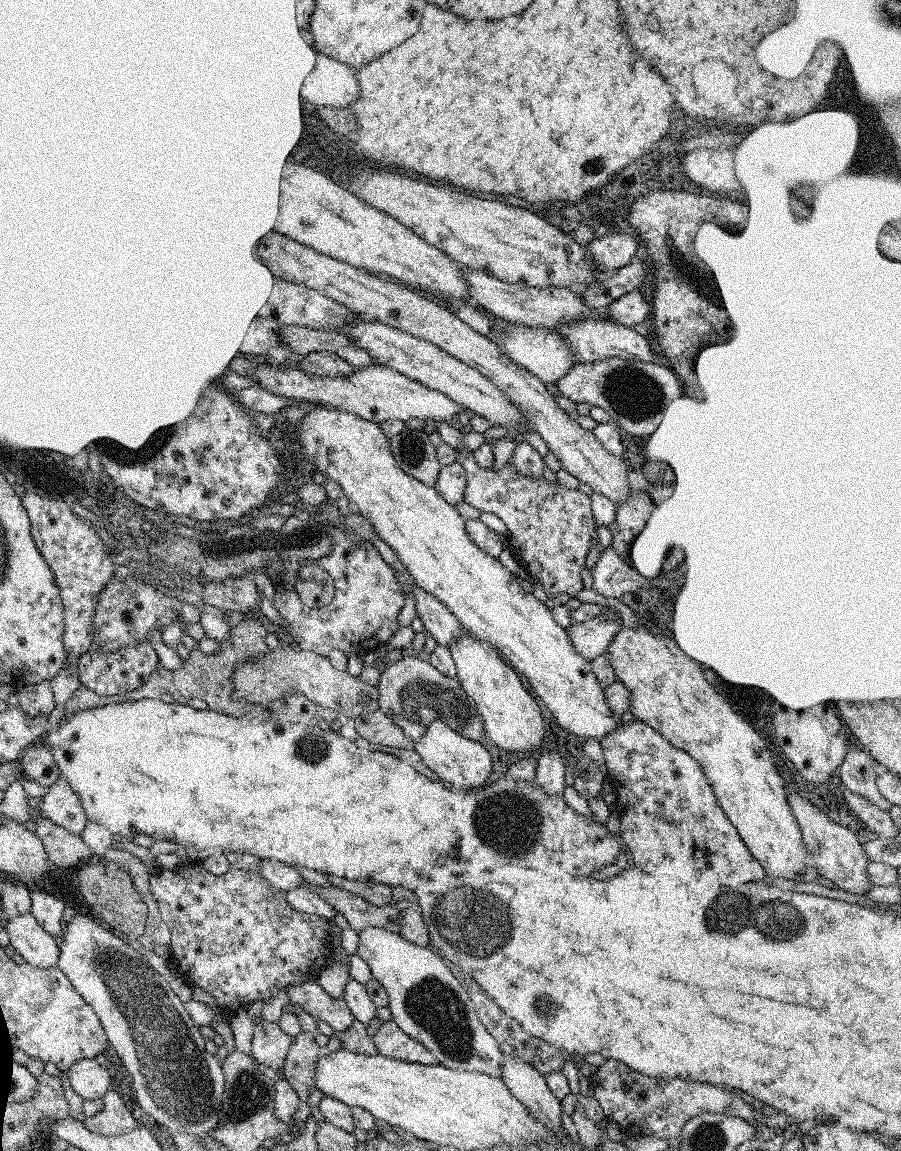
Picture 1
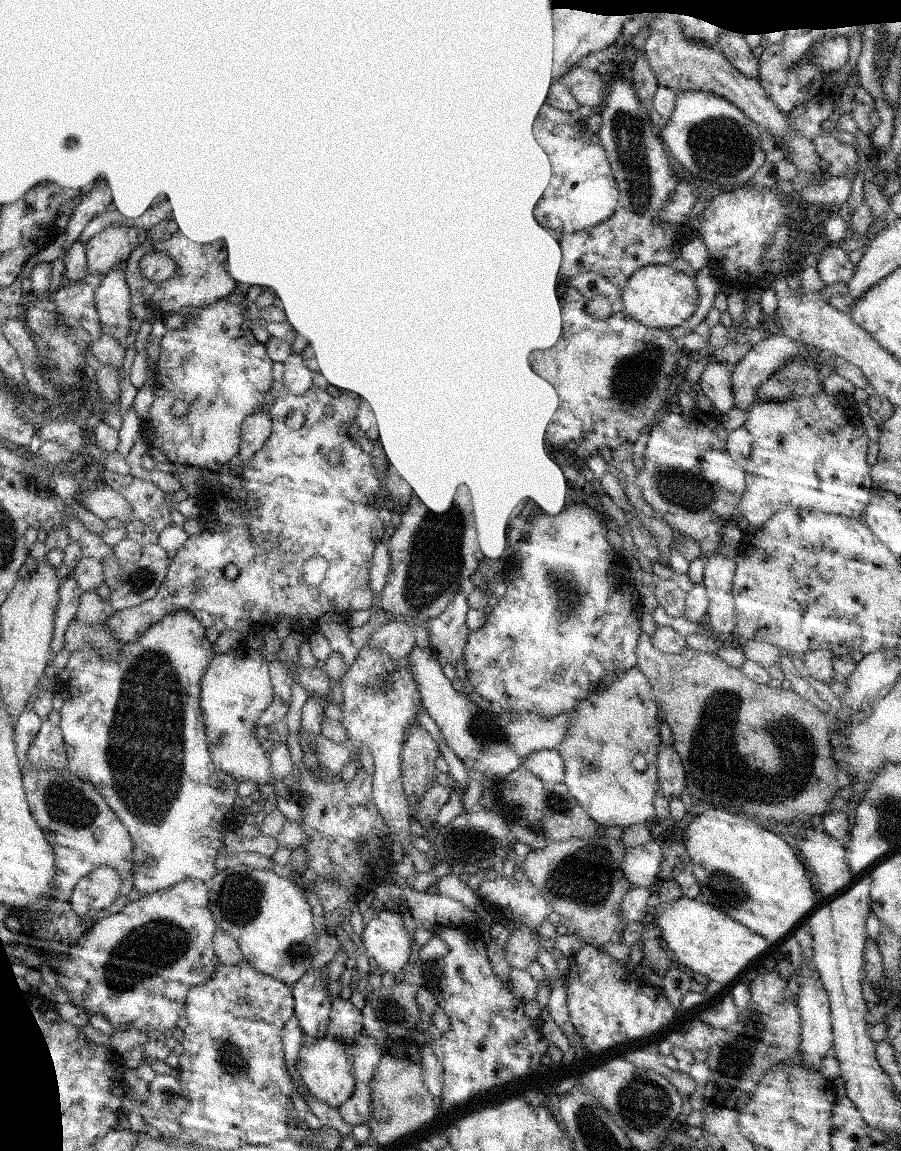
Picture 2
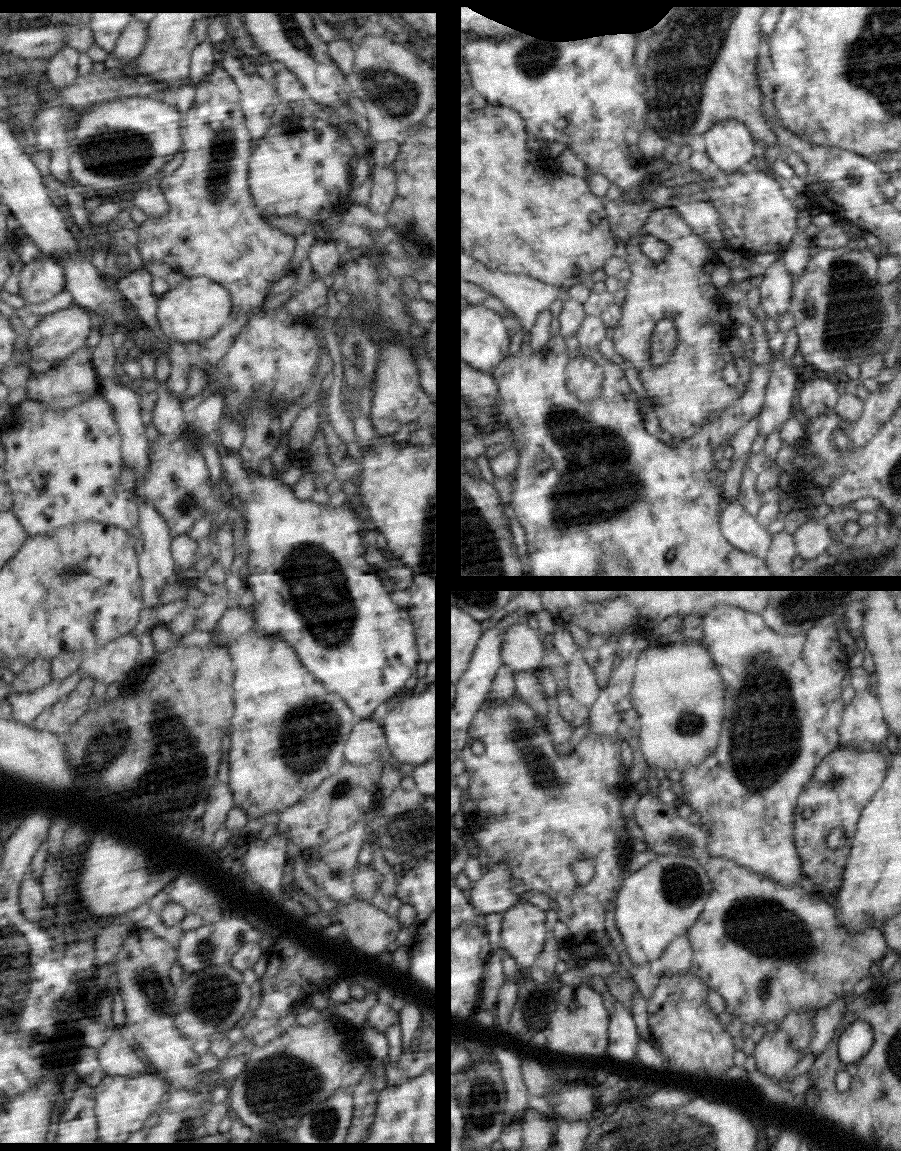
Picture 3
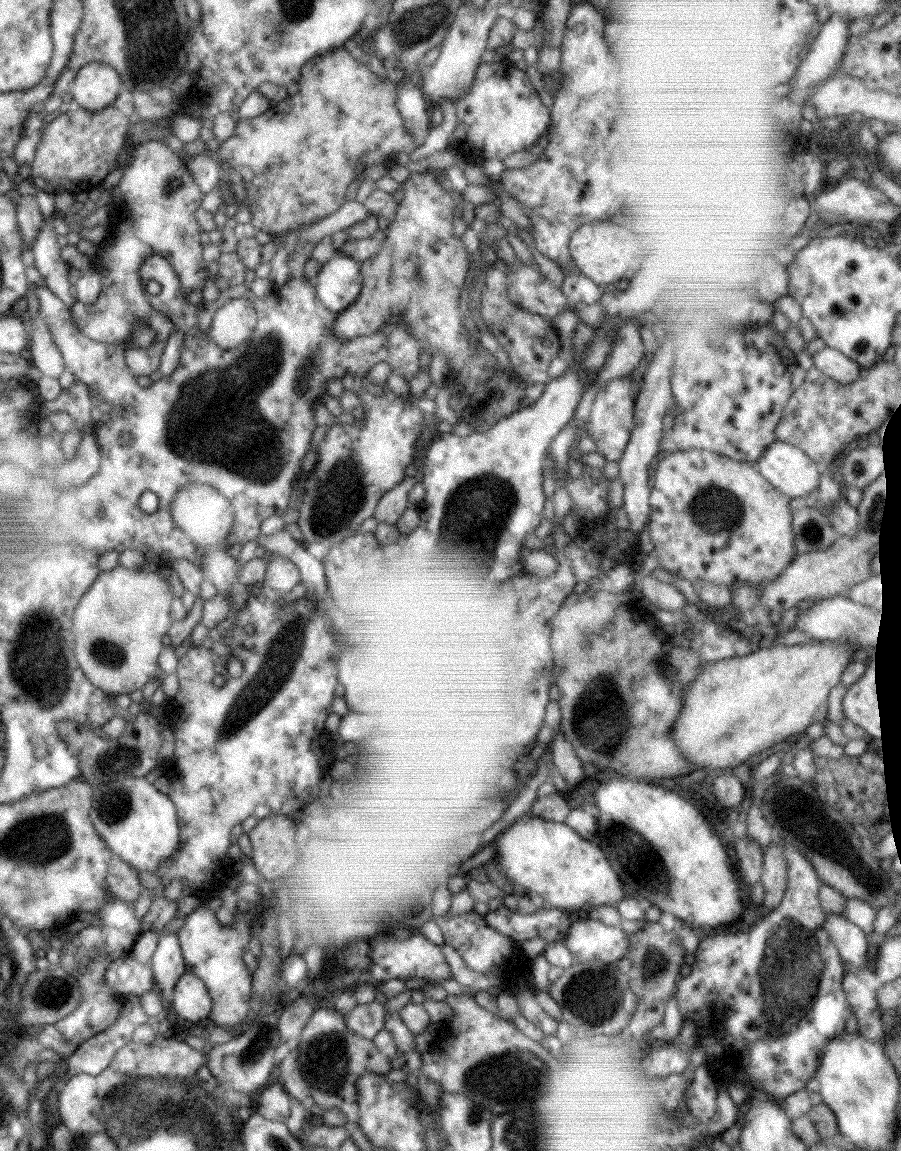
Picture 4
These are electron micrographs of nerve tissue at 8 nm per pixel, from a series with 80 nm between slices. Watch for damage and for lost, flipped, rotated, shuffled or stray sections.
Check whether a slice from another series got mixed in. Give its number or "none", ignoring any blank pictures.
1

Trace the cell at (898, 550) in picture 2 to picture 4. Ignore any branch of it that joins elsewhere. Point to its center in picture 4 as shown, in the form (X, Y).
(786, 468)

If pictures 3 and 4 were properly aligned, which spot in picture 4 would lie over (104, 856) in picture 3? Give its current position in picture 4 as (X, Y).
(701, 864)

